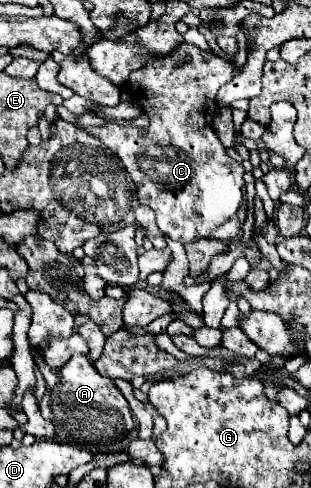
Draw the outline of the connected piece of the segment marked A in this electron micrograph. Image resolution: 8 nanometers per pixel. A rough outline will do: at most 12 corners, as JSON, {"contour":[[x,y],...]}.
{"contour":[[75,353],[42,416],[58,440],[124,440],[132,412],[114,380]]}

